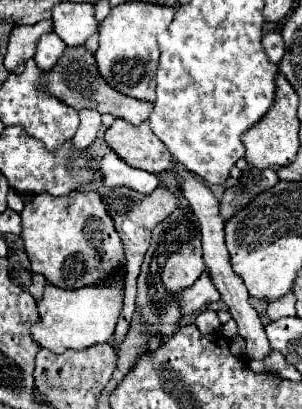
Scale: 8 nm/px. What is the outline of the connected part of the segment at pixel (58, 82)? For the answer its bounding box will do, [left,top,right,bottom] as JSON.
[44,46,152,124]

